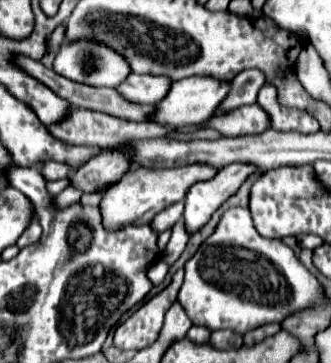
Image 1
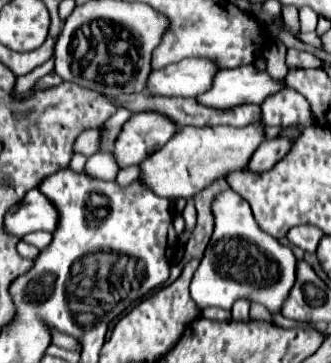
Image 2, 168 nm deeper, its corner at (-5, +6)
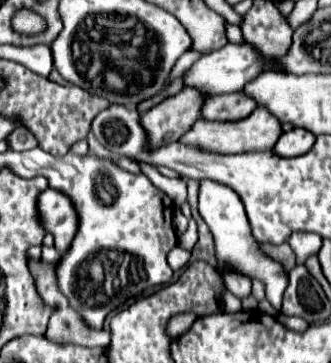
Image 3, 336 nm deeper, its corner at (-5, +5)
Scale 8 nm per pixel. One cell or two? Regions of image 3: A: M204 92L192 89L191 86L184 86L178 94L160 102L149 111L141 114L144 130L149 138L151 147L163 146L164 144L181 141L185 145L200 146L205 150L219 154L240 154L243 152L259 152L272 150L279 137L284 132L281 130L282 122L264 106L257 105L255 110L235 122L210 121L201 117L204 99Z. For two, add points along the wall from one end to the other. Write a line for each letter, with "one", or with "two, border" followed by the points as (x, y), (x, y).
A: two, border (200, 116), (189, 128), (180, 140)

